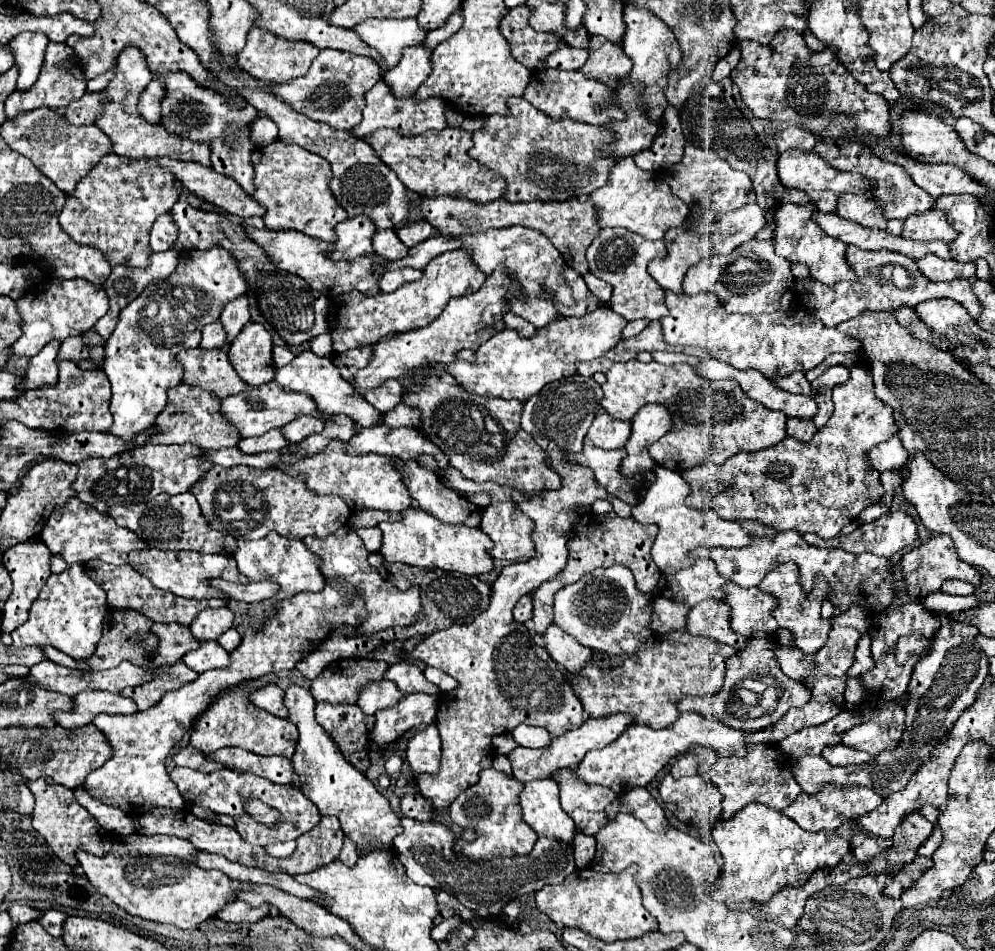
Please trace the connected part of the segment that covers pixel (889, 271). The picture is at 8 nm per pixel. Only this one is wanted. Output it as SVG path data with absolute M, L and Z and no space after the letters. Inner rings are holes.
M853 245L847 247L847 263L853 269L853 273L857 275L857 281L849 281L849 283L835 283L833 291L807 277L797 281L797 295L803 297L803 301L807 301L809 297L809 305L801 305L805 307L805 311L813 313L825 327L837 327L841 321L847 321L851 317L855 317L857 313L861 313L861 309L873 309L873 311L897 311L901 307L909 307L915 309L921 301L927 299L941 299L941 297L951 297L955 301L959 301L963 307L967 307L967 311L971 313L973 319L979 317L979 303L975 301L975 295L971 291L971 283L969 281L953 281L953 283L931 283L925 281L923 273L917 269L915 261L901 255L901 253L893 253L893 251L861 251Z

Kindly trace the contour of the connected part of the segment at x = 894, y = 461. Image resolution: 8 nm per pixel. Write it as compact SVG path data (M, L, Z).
M893 437L891 441L885 441L885 443L877 445L877 447L873 447L867 453L867 461L879 473L887 471L887 469L899 469L907 461L907 451L901 445L899 437Z

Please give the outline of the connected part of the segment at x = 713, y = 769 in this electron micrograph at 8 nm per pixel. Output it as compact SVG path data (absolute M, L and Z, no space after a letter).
M747 745L745 757L719 757L715 765L703 763L698 767L696 774L707 777L723 795L723 819L733 817L739 809L743 809L749 803L763 803L781 811L801 793L801 787L793 777L789 761L783 755L779 755L773 745Z

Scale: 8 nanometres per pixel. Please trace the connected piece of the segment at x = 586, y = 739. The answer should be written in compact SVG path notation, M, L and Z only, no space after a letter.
M613 715L613 717L603 717L603 719L587 719L581 727L571 729L569 733L555 737L547 747L541 749L527 749L527 747L515 747L513 753L509 753L509 761L513 767L513 777L519 779L521 783L529 783L535 779L547 779L553 773L557 773L559 769L573 769L577 767L585 753L589 749L601 749L601 745L607 745L609 741L613 741L613 737L621 735L623 729L627 729L631 725L629 717L625 715Z

